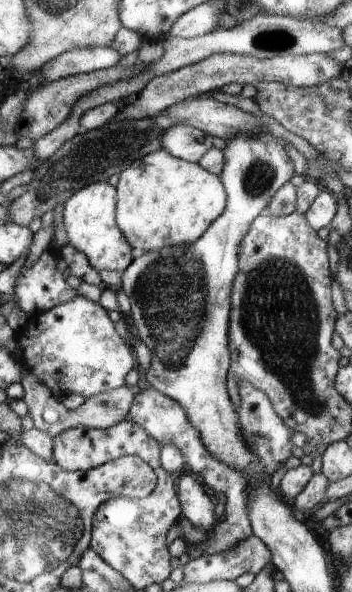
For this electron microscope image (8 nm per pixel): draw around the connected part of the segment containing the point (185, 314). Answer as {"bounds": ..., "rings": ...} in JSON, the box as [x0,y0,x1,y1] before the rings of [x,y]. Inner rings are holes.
{"bounds":[121,134,295,476],"rings":[[[235,134],[226,139],[221,150],[225,158],[219,179],[224,185],[227,199],[223,213],[211,222],[204,234],[192,244],[164,247],[162,250],[141,254],[121,272],[121,289],[130,299],[134,333],[151,351],[149,369],[145,379],[154,390],[182,405],[189,423],[199,432],[203,445],[215,459],[234,468],[243,476],[255,476],[260,461],[248,446],[236,410],[227,394],[226,375],[231,363],[228,348],[233,280],[240,268],[239,246],[251,222],[266,209],[271,198],[295,176],[293,160],[287,156],[281,140],[271,134]]]}

